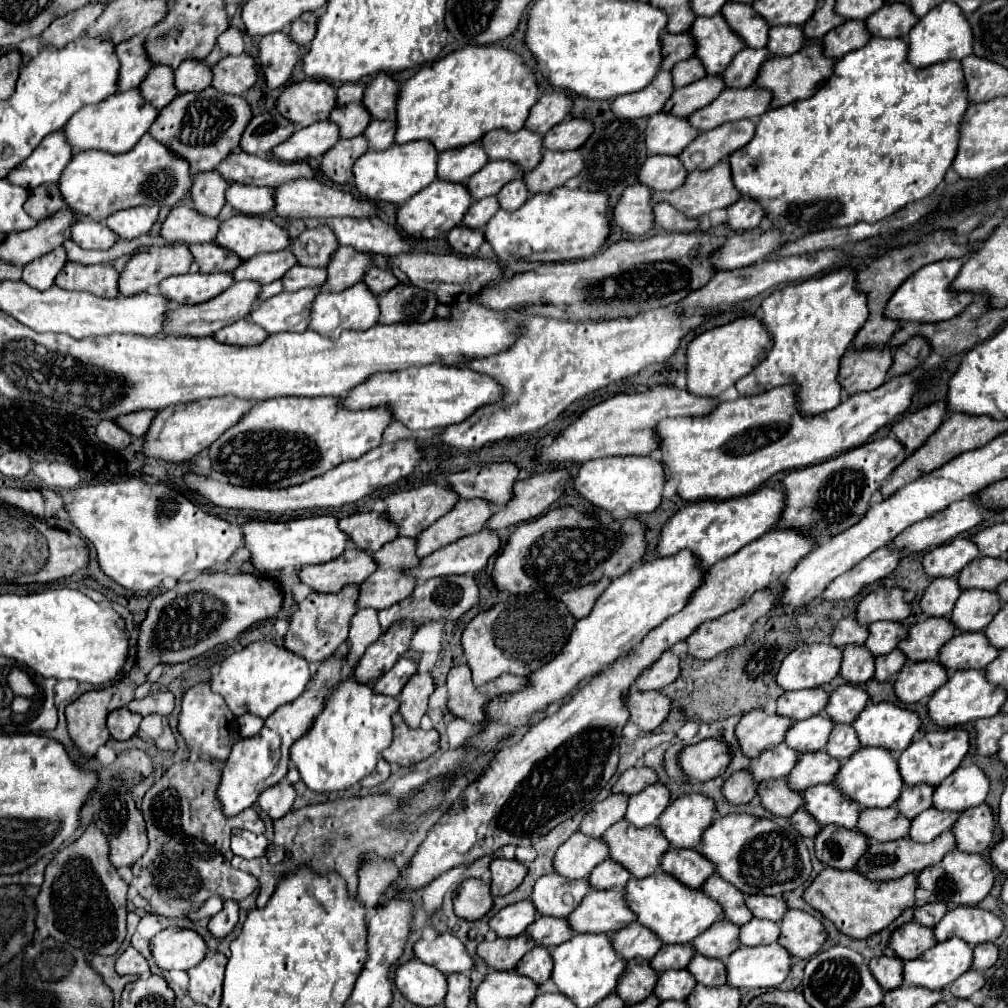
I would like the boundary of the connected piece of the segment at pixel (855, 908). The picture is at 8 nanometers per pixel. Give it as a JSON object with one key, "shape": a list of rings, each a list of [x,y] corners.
{"shape":[[[824,868],[814,878],[814,882],[804,890],[802,898],[824,918],[834,922],[838,932],[860,940],[878,934],[894,918],[898,918],[904,908],[914,906],[914,890],[916,890],[916,878],[912,874],[906,874],[904,878],[890,882],[870,882],[854,870]]]}

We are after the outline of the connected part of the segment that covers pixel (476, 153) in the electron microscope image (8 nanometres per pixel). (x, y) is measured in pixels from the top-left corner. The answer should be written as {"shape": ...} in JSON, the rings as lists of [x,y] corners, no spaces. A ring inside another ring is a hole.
{"shape":[[[468,144],[466,148],[454,148],[450,152],[440,152],[438,180],[460,184],[468,180],[472,174],[476,174],[486,162],[488,162],[488,156],[478,144]]]}

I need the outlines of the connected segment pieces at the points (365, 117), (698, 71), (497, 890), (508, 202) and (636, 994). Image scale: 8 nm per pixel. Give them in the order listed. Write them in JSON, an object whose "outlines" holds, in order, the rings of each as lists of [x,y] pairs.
{"outlines":[[[[346,104],[344,108],[336,106],[328,120],[340,128],[340,138],[354,138],[364,132],[372,118],[362,104]]],[[[688,58],[688,60],[682,60],[678,62],[674,68],[672,68],[672,82],[674,82],[674,88],[682,88],[682,86],[688,86],[690,82],[694,80],[700,80],[704,78],[706,72],[700,64],[698,58]]],[[[494,858],[490,862],[492,872],[492,896],[506,896],[514,888],[518,888],[526,876],[526,866],[518,860],[506,860],[506,858]]],[[[516,178],[516,180],[508,182],[508,184],[496,194],[500,208],[510,210],[510,212],[518,210],[518,208],[528,200],[528,196],[530,196],[530,192],[526,190],[522,178]]],[[[632,958],[626,962],[626,972],[622,974],[622,980],[618,980],[618,990],[614,990],[626,1004],[638,1004],[640,1000],[648,998],[654,990],[654,984],[658,980],[658,972],[650,968],[648,960]]]]}

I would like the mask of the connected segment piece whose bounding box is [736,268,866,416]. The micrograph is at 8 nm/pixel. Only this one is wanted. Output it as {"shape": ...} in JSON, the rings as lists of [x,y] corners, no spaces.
{"shape":[[[840,268],[832,270],[820,278],[808,278],[798,284],[788,284],[782,290],[772,292],[764,302],[762,302],[762,322],[768,328],[768,332],[774,338],[772,352],[742,380],[736,382],[738,394],[758,394],[766,392],[776,386],[784,384],[798,384],[798,398],[800,398],[800,412],[806,416],[830,410],[840,404],[842,400],[842,386],[838,382],[838,372],[840,372],[840,358],[848,350],[848,346],[854,340],[854,332],[862,328],[866,322],[866,296],[854,288],[854,270],[852,268]]]}

